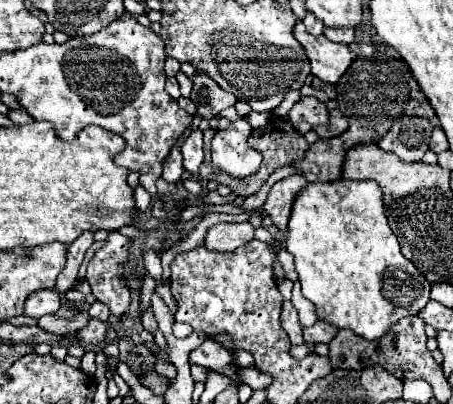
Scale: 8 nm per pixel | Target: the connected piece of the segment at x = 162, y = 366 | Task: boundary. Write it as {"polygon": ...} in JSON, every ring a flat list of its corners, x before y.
{"polygon":[[157,359,157,361,155,361,155,371,157,371,159,375,169,377,169,379,175,379,175,377,177,377,175,365,173,365,171,361,167,361,167,359]]}

